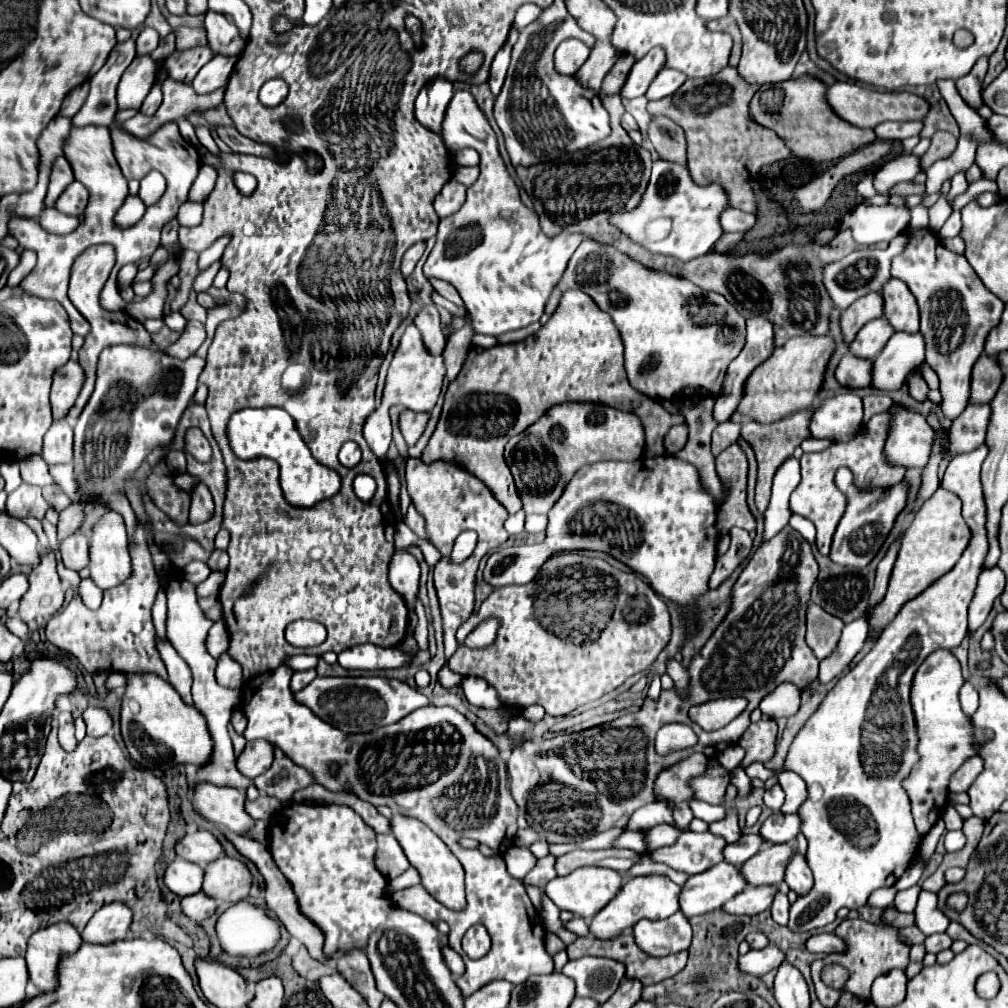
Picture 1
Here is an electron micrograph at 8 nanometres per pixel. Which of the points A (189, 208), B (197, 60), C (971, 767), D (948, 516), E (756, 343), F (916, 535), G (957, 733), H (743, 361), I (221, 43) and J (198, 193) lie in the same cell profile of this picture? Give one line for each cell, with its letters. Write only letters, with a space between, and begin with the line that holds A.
A
B
C
D F
E H
G
I
J

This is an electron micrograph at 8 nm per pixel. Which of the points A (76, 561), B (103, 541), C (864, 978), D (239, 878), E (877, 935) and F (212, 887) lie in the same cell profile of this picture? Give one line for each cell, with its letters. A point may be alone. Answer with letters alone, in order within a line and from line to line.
A
B
C E
D F

